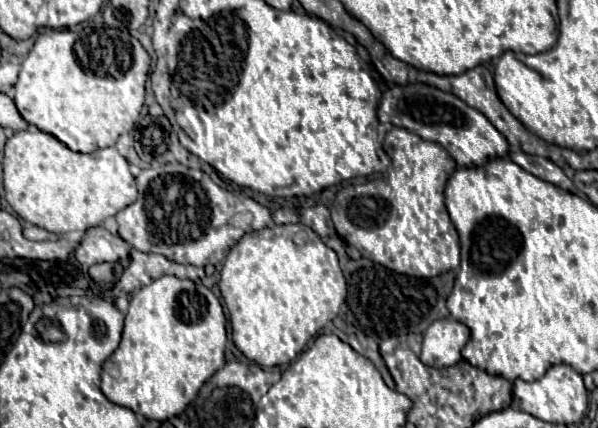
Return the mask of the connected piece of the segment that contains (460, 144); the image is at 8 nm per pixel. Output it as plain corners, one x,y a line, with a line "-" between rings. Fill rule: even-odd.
425,83
391,85
383,93
377,115
381,123
405,127
427,141
435,141
443,145
461,167
483,165
485,161
489,161
489,157
497,157
497,155
507,157
509,153
507,139
489,123
489,119
483,113
469,107
453,93
445,93

